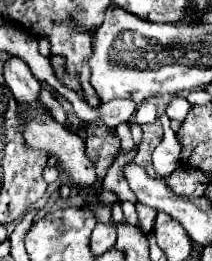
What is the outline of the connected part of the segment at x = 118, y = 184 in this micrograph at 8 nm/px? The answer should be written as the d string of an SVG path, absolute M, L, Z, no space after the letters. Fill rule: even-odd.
M138 146L129 153L120 151L120 153L118 153L114 158L114 161L112 161L112 165L108 167L108 173L106 173L104 183L102 183L102 189L110 189L110 191L118 193L118 197L120 197L120 199L124 199L124 201L132 201L132 203L136 203L136 197L134 197L132 189L128 187L128 181L126 181L126 177L124 177L124 173L122 173L122 169L124 169L124 165L126 165L128 161L132 161L132 159L134 159L137 151Z

